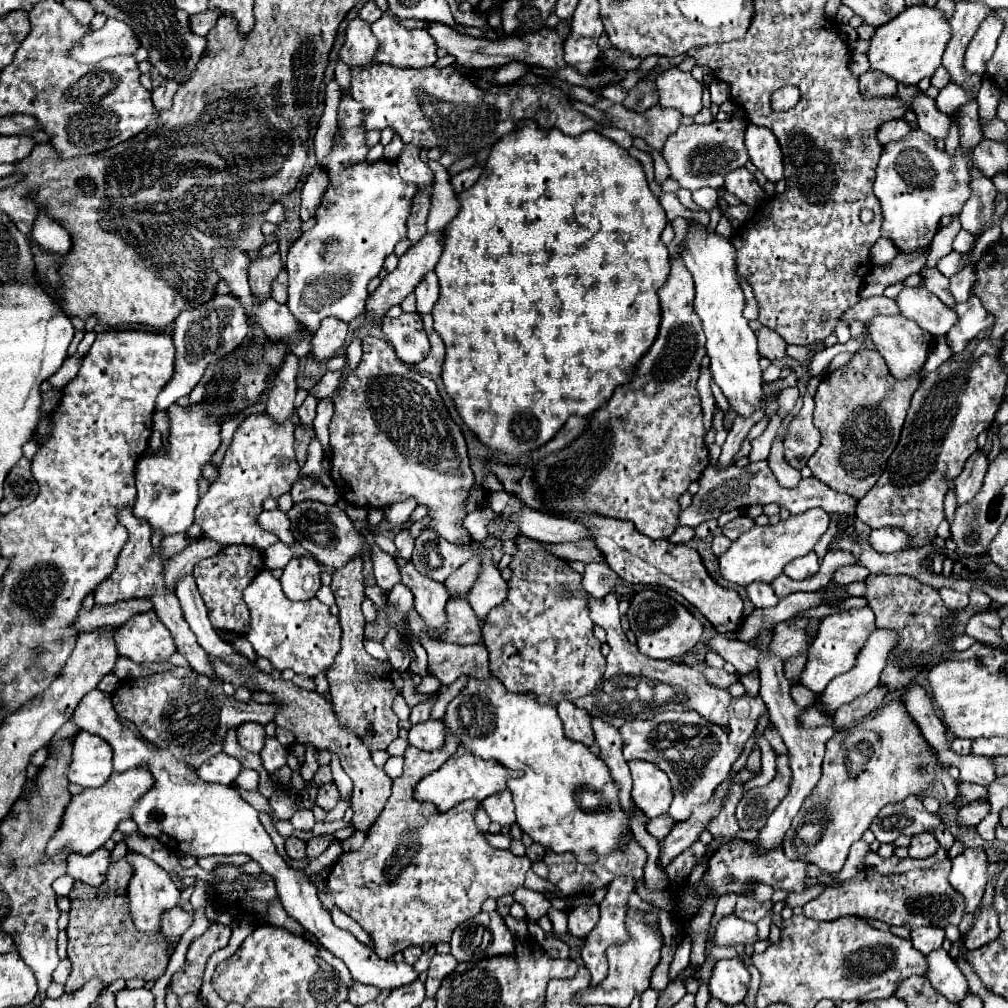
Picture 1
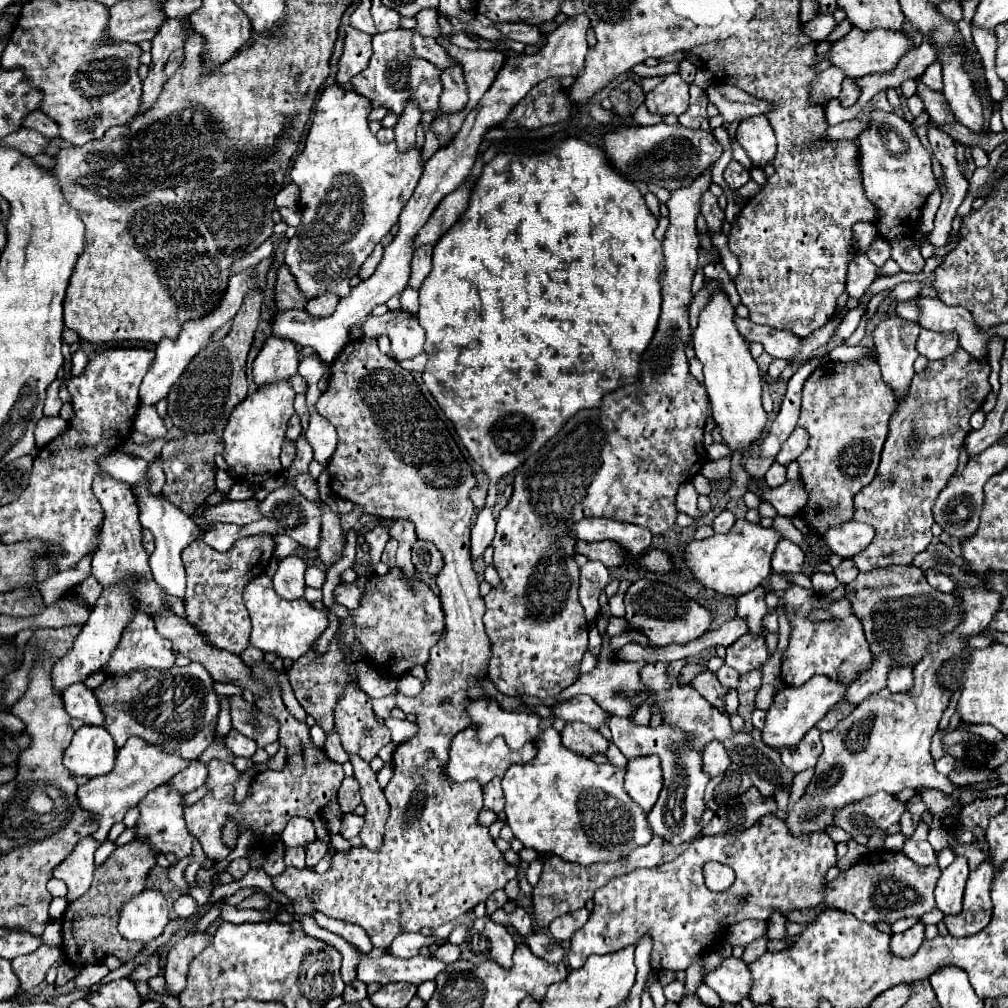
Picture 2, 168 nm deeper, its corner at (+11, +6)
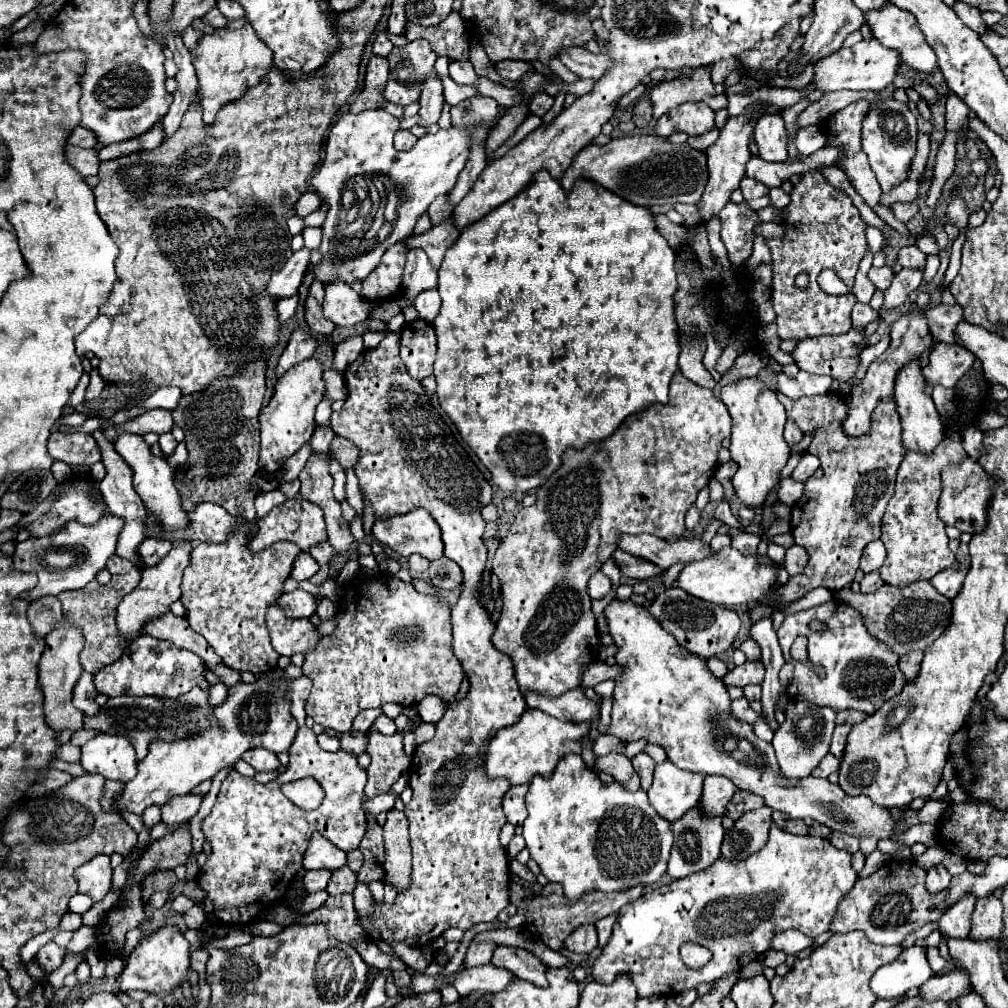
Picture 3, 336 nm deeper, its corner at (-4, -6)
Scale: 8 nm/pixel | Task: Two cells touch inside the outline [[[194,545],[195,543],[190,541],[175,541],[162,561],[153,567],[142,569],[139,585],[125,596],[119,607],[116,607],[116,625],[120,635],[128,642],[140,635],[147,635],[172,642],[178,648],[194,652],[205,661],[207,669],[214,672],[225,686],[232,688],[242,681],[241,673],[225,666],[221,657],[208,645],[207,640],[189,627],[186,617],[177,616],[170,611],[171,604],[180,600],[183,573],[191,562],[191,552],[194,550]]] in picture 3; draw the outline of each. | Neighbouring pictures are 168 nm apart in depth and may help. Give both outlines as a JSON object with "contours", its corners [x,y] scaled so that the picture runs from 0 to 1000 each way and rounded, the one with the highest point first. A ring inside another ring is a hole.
{"contours":[[[[174,537],[161,557],[152,563],[141,564],[138,580],[124,591],[118,602],[115,602],[115,620],[118,623],[119,630],[125,636],[132,636],[141,630],[141,623],[146,620],[146,617],[161,612],[162,609],[169,606],[172,597],[179,595],[182,568],[189,558],[189,548],[192,546],[192,541],[193,539],[188,537]]],[[[168,606],[161,612],[146,617],[141,623],[141,630],[151,631],[158,635],[171,637],[177,643],[192,647],[203,656],[205,664],[212,667],[226,683],[239,677],[239,668],[223,661],[219,652],[206,640],[205,635],[188,622],[185,612],[180,612]]]]}

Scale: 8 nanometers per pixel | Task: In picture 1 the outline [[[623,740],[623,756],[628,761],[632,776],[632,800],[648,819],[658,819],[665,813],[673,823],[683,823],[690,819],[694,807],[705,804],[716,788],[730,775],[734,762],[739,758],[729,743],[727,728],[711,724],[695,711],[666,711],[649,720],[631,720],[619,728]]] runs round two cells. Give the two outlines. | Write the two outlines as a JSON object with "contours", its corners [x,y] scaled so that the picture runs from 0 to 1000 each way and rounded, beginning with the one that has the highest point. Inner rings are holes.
{"contours":[[[[661,705],[648,713],[626,714],[614,722],[614,727],[620,754],[646,756],[664,771],[667,795],[661,808],[668,816],[685,813],[688,801],[708,791],[710,782],[722,772],[734,749],[734,745],[723,737],[721,722],[705,718],[689,705]]],[[[638,754],[623,755],[627,770],[627,794],[643,813],[657,811],[667,795],[664,771],[650,758]]]]}

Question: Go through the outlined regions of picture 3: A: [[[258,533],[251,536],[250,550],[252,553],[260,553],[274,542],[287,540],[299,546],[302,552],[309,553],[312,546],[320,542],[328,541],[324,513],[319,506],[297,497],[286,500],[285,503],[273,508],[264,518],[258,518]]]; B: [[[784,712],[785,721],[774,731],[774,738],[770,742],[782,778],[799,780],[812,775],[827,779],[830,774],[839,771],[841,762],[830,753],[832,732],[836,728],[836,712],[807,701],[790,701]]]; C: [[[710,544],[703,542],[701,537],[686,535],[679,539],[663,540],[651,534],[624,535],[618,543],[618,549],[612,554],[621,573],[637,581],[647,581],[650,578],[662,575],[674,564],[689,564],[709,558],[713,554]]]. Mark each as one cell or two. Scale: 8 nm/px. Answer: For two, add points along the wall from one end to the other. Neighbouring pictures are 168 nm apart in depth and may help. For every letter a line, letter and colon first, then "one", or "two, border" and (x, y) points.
A: one
B: two, border (829, 753), (818, 763), (812, 774)
C: two, border (618, 549), (620, 548), (626, 552), (644, 557), (652, 561), (663, 571)

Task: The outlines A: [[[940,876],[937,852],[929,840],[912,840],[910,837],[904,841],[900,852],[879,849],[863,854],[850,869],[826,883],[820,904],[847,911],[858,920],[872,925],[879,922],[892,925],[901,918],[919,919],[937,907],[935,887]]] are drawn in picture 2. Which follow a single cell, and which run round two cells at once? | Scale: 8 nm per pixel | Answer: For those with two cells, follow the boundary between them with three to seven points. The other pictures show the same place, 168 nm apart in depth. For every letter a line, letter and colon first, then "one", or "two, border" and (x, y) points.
A: two, border (901, 851), (917, 864), (936, 864)

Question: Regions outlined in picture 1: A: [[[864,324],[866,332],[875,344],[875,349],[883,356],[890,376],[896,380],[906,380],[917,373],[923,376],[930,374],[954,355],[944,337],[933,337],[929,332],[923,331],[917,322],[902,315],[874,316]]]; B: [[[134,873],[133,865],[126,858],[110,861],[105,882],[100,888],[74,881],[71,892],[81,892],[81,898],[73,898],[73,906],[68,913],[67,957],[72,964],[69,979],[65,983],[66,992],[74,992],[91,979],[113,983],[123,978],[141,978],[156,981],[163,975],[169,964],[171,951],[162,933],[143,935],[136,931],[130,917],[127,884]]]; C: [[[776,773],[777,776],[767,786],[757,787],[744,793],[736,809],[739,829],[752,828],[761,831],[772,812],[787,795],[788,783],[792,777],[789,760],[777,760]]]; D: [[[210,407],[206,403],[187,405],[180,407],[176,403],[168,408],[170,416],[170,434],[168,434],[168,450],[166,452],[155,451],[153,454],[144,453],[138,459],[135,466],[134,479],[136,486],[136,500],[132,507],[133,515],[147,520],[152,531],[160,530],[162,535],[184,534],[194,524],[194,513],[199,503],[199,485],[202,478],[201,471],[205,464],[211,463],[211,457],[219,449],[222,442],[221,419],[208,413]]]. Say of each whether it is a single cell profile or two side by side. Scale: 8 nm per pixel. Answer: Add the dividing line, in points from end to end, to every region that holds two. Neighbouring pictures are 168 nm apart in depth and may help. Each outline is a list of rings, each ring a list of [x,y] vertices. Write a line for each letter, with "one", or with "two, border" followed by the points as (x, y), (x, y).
A: two, border (935, 338), (921, 368), (921, 372)
B: one
C: one
D: one

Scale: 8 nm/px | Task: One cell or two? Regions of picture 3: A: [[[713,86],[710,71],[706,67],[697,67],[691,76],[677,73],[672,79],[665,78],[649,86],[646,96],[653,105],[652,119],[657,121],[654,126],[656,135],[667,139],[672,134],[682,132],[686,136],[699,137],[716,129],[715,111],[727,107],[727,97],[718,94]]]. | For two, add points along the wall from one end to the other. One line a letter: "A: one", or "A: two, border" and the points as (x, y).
A: two, border (715, 110), (702, 101), (684, 101), (679, 105), (671, 107), (656, 120)

